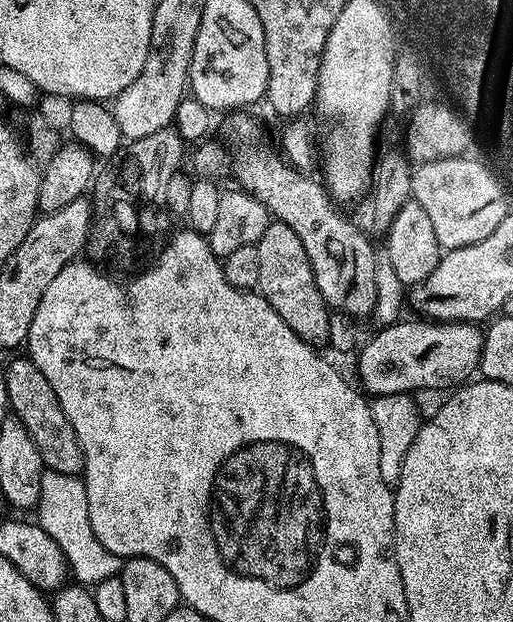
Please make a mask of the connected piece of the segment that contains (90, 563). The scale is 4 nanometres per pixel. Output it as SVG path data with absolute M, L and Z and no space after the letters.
M44 470L37 514L39 526L45 529L45 533L49 533L49 537L53 537L53 541L66 557L67 570L76 584L94 585L120 574L120 556L104 549L93 533L93 525L89 521L87 490L79 475Z

